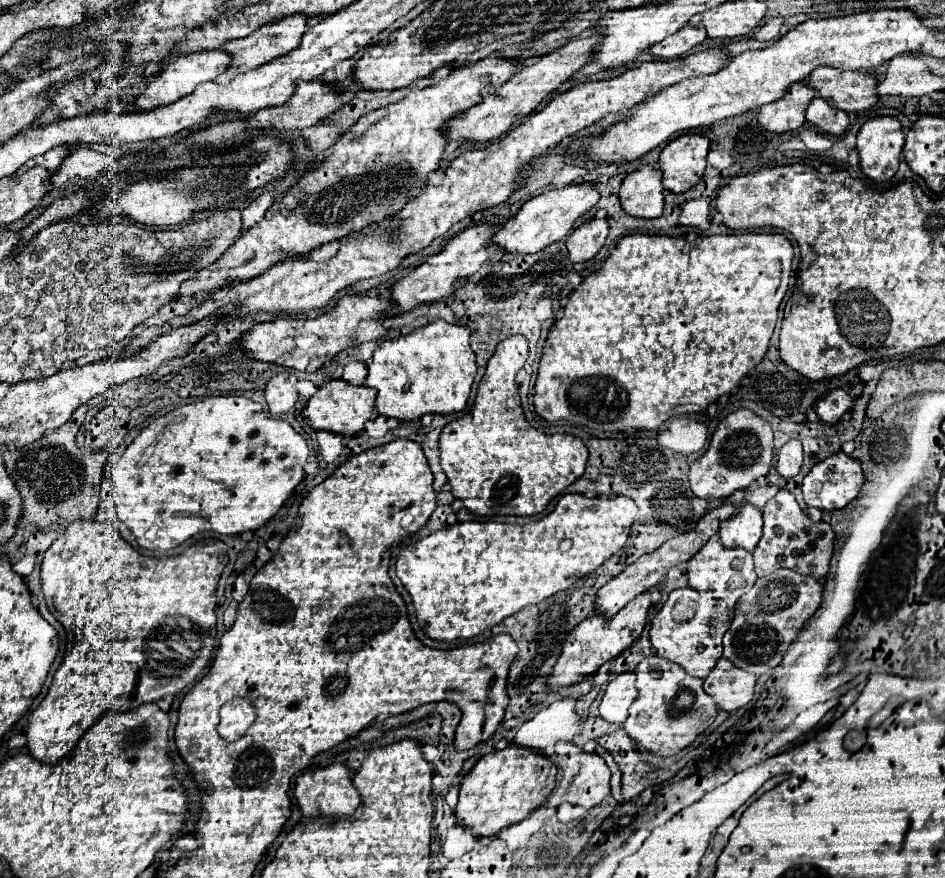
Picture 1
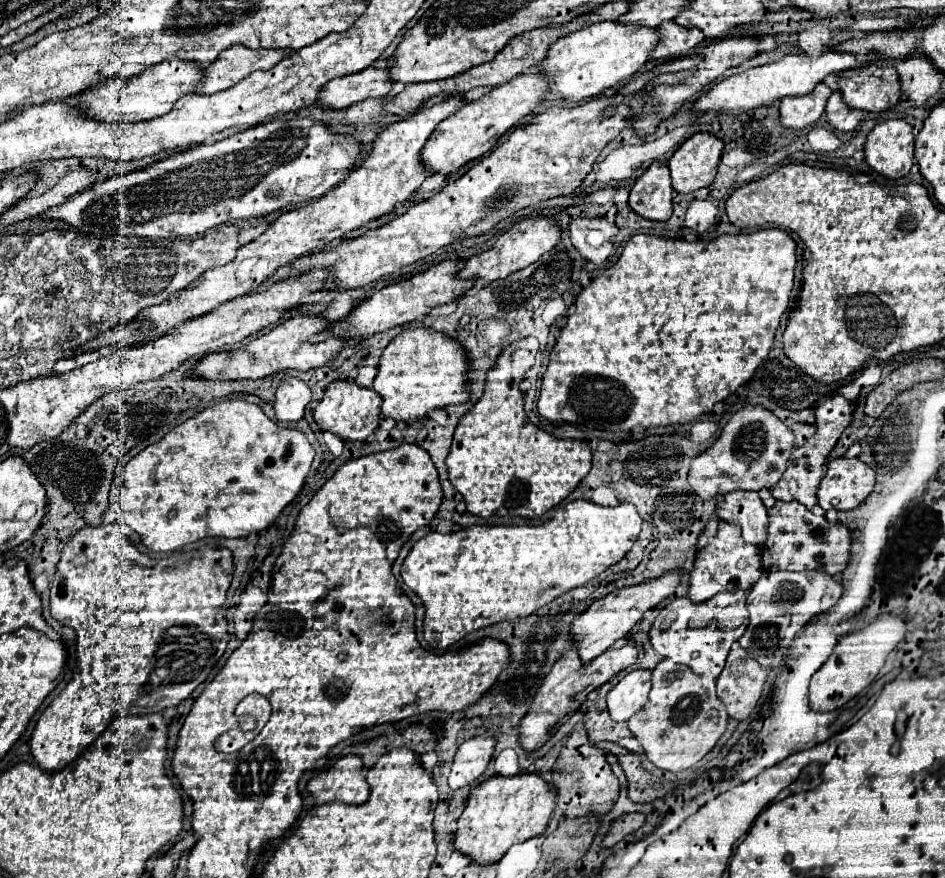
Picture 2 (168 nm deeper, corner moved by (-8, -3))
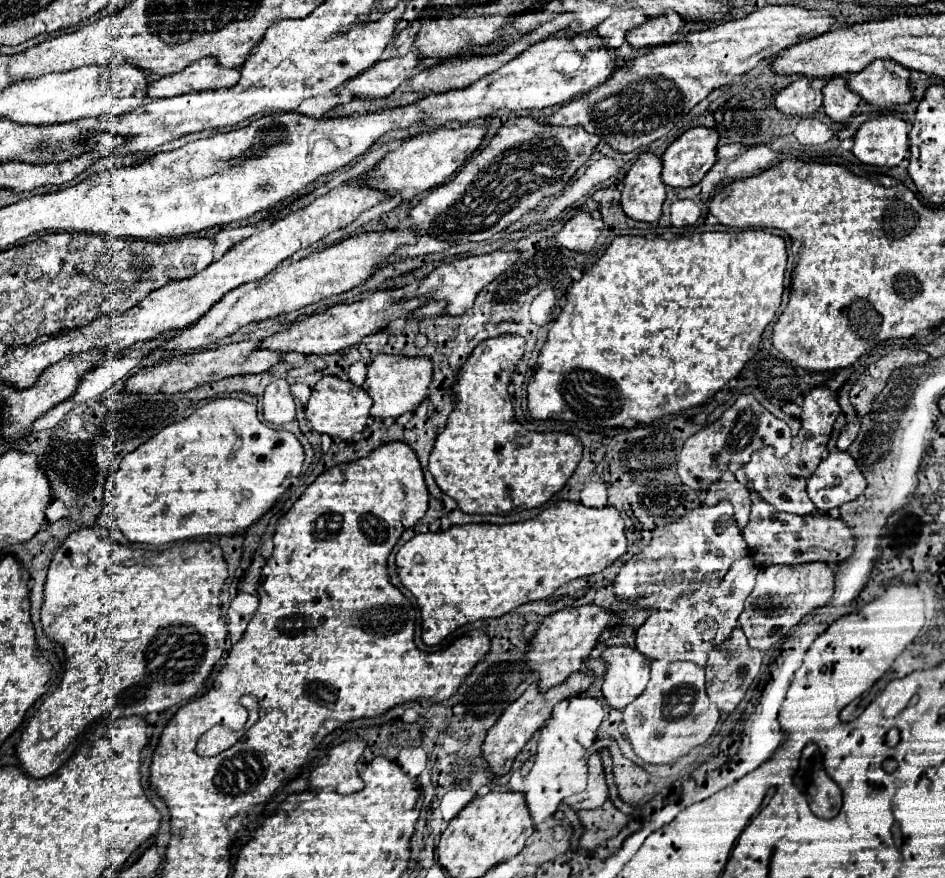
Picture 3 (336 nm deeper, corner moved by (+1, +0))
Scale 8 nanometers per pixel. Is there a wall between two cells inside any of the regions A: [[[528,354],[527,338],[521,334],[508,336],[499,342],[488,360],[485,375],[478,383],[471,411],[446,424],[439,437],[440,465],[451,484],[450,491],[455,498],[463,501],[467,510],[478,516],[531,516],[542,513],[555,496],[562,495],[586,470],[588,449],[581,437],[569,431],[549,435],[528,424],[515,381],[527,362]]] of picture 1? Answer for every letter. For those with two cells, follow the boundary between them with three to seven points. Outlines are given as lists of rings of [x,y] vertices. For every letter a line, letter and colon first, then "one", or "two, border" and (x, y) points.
A: one

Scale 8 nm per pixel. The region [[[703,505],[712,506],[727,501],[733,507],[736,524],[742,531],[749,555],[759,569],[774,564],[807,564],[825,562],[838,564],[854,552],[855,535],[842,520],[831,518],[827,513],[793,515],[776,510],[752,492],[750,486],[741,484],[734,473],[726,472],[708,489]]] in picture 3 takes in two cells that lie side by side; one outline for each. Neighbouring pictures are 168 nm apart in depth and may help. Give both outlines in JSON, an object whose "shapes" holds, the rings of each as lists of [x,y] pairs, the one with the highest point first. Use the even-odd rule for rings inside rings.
{"shapes":[[[[726,472],[708,489],[703,505],[712,506],[727,501],[733,507],[734,518],[740,529],[748,523],[752,500],[750,486],[741,484],[734,473]]],[[[755,492],[751,493],[751,500],[750,517],[741,531],[749,555],[759,569],[774,564],[807,564],[809,562],[838,564],[854,552],[855,535],[842,520],[834,520],[827,513],[821,512],[804,516],[780,512]]]]}

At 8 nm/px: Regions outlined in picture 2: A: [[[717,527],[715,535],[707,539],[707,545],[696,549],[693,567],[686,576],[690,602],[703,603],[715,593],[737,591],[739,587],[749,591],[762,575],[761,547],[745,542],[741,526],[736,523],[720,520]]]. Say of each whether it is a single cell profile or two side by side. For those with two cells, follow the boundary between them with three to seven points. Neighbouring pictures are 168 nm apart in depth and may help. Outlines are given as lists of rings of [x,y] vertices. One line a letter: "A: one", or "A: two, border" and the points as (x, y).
A: one

